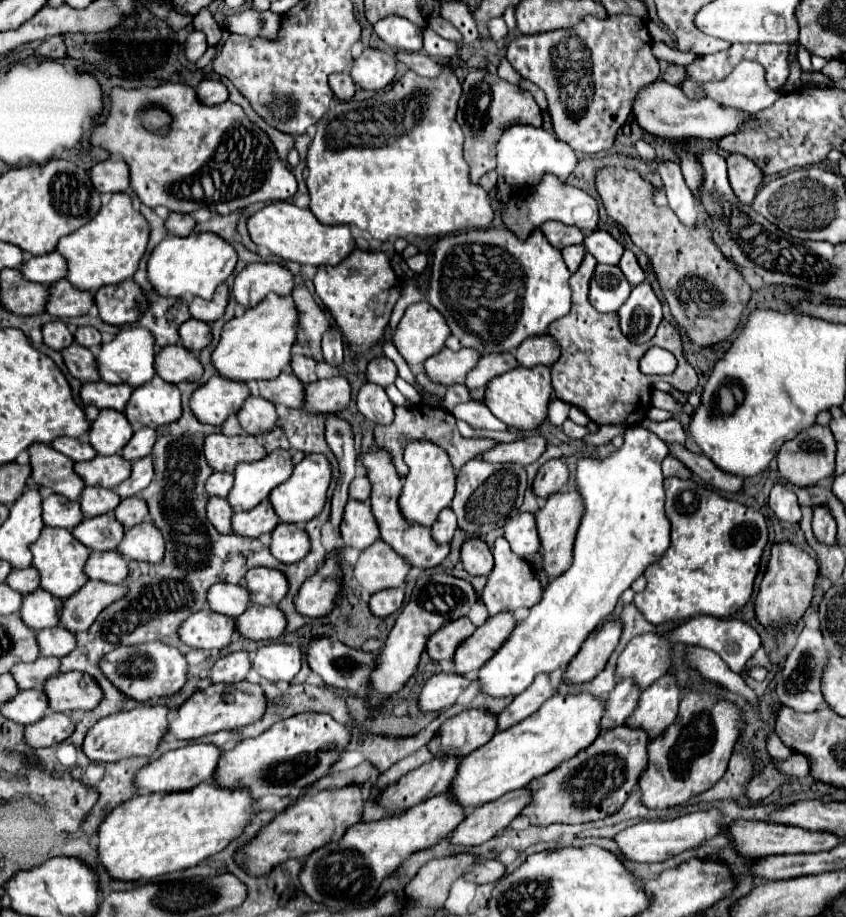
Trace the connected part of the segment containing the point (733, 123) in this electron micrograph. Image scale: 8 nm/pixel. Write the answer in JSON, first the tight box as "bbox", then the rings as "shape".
{"bbox":[632,80,748,140],"shape":[[[656,80],[648,86],[642,86],[642,90],[638,90],[638,96],[632,102],[632,116],[638,122],[638,126],[642,130],[646,130],[648,134],[660,136],[660,138],[670,138],[670,140],[724,138],[726,134],[732,134],[734,130],[738,130],[738,126],[748,118],[748,116],[742,116],[736,110],[730,110],[708,98],[702,98],[702,100],[686,98],[686,94],[680,88],[676,88],[664,80]]]}

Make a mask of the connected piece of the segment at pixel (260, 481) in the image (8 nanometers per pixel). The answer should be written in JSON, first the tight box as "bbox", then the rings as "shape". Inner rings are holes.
{"bbox":[228,450,292,510],"shape":[[[274,450],[258,462],[240,462],[234,470],[234,486],[228,494],[232,510],[252,510],[292,474],[288,450]]]}

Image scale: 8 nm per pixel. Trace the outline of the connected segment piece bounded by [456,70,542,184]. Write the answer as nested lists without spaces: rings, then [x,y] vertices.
[[[472,70],[468,72],[464,84],[462,84],[462,98],[458,104],[458,124],[464,130],[466,142],[464,142],[464,158],[470,166],[470,182],[478,184],[480,176],[484,176],[488,170],[496,168],[496,142],[502,136],[506,128],[512,124],[532,124],[542,126],[542,110],[534,102],[532,94],[504,82],[496,74],[490,74],[486,70]]]

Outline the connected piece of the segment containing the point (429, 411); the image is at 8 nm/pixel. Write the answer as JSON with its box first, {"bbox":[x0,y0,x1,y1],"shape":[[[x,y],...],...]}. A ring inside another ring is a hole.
{"bbox":[374,404,496,478],"shape":[[[414,404],[410,408],[396,408],[394,412],[396,412],[396,418],[390,426],[376,426],[374,442],[376,442],[376,446],[382,446],[382,448],[392,452],[394,466],[396,466],[396,470],[402,478],[408,474],[408,466],[404,464],[402,454],[404,454],[406,444],[410,444],[414,440],[428,440],[428,442],[440,446],[450,456],[454,470],[462,468],[468,460],[472,460],[472,458],[480,456],[482,452],[490,450],[492,446],[496,446],[496,440],[490,440],[490,438],[464,438],[464,436],[460,436],[458,428],[456,428],[456,418],[450,412],[446,412],[444,408],[438,408],[438,406]]]}

